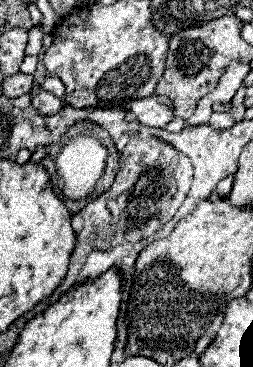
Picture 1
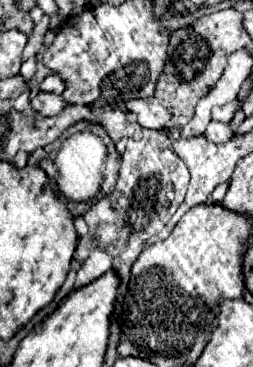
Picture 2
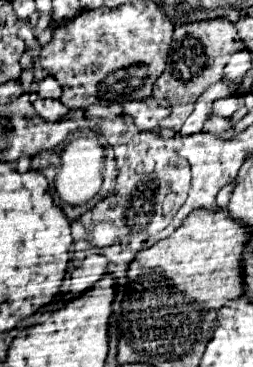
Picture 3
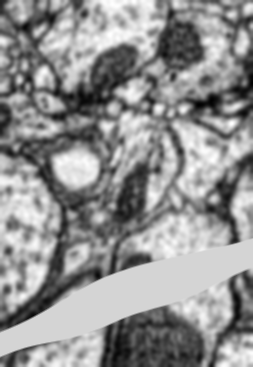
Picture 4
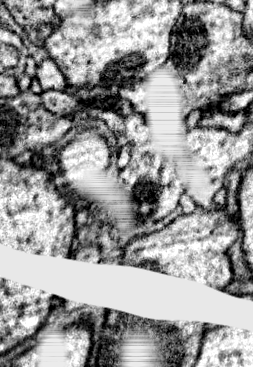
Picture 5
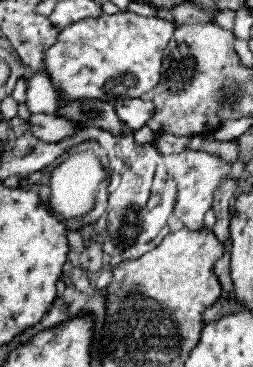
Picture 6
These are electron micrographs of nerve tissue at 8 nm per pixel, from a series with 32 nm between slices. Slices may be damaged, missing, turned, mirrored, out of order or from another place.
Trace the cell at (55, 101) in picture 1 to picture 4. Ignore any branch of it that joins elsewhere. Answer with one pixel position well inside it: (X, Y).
(49, 103)

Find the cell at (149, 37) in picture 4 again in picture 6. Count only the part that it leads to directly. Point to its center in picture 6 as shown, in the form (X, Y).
(120, 58)

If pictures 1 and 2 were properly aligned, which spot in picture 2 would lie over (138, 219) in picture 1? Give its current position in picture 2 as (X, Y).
(139, 221)

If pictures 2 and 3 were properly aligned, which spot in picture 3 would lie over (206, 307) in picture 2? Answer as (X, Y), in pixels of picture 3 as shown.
(210, 306)

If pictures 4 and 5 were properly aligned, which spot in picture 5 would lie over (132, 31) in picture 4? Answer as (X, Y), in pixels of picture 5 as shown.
(144, 34)

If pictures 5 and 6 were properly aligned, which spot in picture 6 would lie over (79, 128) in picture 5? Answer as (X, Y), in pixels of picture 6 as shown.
(71, 149)

